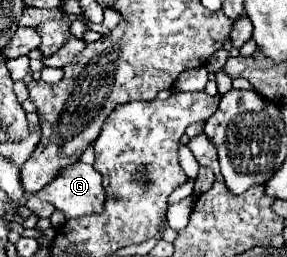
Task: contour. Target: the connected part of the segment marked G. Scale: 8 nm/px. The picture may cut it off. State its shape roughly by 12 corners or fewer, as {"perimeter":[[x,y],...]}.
{"perimeter":[[72,163],[36,193],[66,219],[104,209],[102,175]]}

